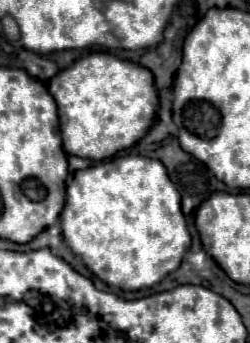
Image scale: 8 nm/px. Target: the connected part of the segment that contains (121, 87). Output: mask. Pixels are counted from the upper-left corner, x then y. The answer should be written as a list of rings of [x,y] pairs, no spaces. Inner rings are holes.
[[[105,51],[89,53],[71,67],[59,71],[49,83],[59,109],[61,139],[67,155],[103,161],[121,149],[135,145],[153,125],[157,113],[157,89],[153,73],[133,61],[113,57]]]

